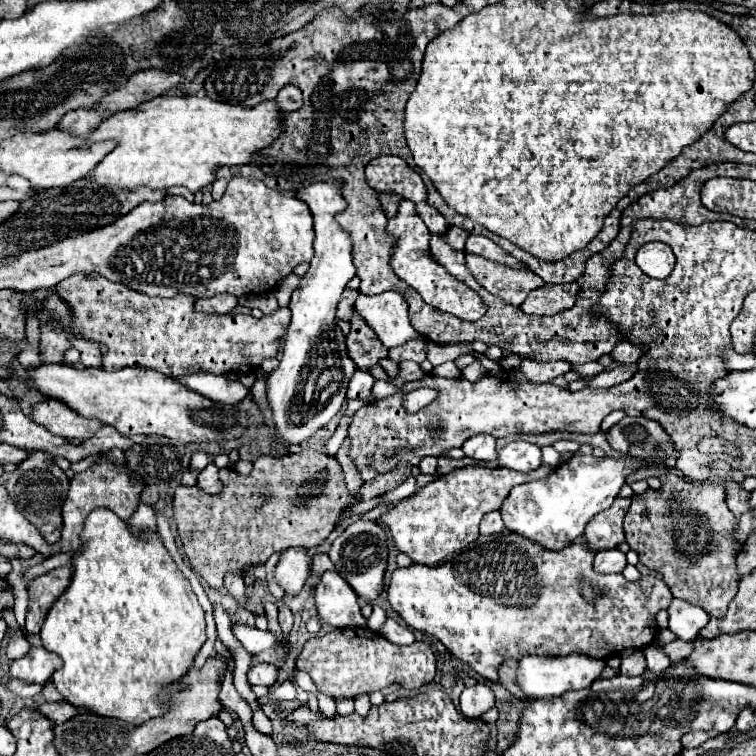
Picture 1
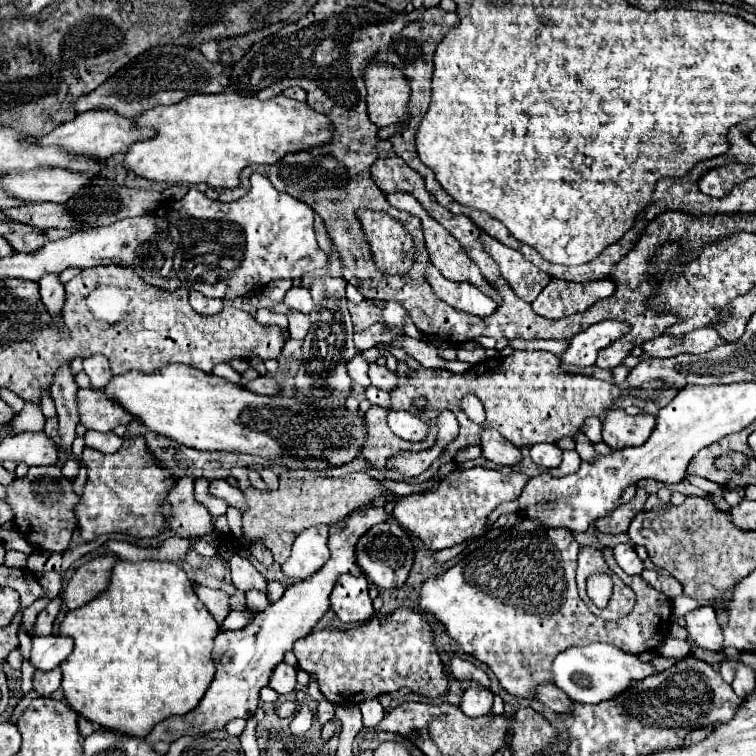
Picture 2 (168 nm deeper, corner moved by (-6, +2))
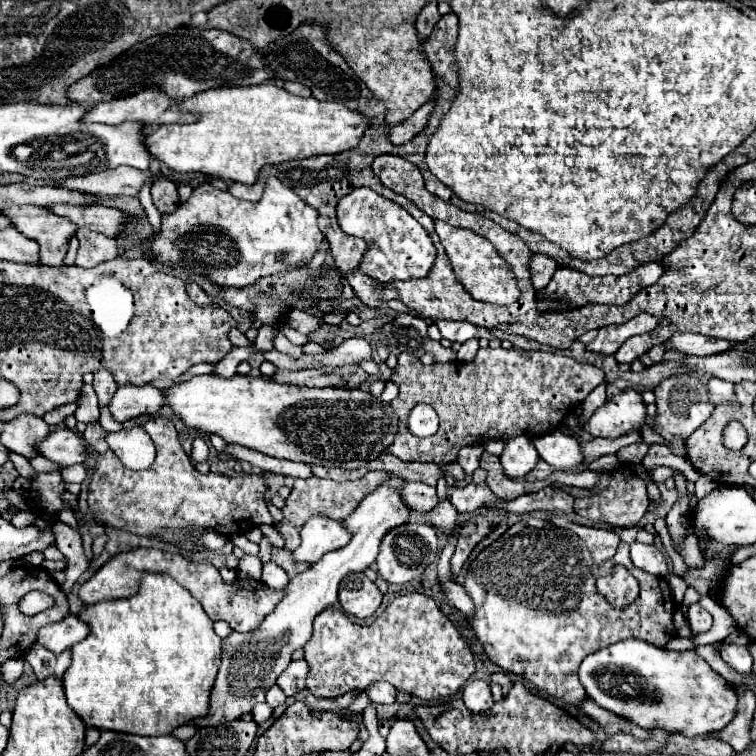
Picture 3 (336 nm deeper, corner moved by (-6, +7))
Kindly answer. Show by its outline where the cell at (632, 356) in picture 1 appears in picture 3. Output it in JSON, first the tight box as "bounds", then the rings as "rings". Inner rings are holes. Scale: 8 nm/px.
{"bounds":[667,333,735,355],"rings":[[[675,333],[667,345],[687,355],[715,355],[715,353],[729,351],[735,343],[727,339],[699,335],[699,333]]]}

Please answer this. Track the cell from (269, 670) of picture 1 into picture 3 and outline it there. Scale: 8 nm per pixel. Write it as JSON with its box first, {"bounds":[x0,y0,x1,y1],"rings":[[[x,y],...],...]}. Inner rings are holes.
{"bounds":[277,659,309,697],"rings":[[[305,659],[301,661],[291,661],[289,667],[279,675],[277,679],[277,685],[285,691],[285,695],[293,697],[297,695],[299,691],[303,691],[307,685],[305,685],[305,679],[309,675],[309,665]]]}

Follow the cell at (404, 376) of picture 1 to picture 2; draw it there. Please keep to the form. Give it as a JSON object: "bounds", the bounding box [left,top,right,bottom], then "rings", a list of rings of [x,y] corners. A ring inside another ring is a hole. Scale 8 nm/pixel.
{"bounds":[369,362,399,392],"rings":[[[377,362],[369,364],[369,378],[371,378],[373,386],[377,386],[377,388],[381,388],[385,392],[393,392],[397,388],[397,384],[399,384],[397,372],[391,372],[391,370],[387,370],[385,366],[381,366]]]}

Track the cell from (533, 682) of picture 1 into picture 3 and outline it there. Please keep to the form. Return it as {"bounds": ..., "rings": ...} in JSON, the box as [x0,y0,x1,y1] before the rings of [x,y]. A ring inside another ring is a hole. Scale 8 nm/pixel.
{"bounds":[579,639,737,737],"rings":[[[627,639],[585,657],[585,661],[579,667],[579,679],[587,695],[595,703],[613,711],[619,717],[633,721],[643,729],[663,727],[665,731],[671,733],[697,737],[697,735],[721,731],[737,715],[735,687],[727,683],[719,673],[715,673],[695,651],[667,651],[641,639]]]}

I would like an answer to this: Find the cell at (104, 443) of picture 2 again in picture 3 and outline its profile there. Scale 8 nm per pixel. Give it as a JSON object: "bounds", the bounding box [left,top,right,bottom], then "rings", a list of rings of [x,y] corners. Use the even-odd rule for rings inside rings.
{"bounds":[107,427,156,469],"rings":[[[143,427],[121,429],[119,433],[109,433],[107,443],[111,451],[127,465],[129,469],[147,469],[156,457],[156,449],[151,437]]]}

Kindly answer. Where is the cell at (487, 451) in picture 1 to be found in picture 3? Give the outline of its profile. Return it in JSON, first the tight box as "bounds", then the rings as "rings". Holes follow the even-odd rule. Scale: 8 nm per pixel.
{"bounds":[501,435,539,479],"rings":[[[521,435],[505,443],[505,451],[501,455],[501,467],[507,477],[511,479],[525,477],[537,465],[537,461],[539,461],[539,453],[531,439]]]}

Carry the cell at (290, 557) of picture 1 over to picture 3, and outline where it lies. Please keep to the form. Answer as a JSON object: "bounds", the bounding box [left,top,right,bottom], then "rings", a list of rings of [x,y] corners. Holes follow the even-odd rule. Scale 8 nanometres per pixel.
{"bounds":[293,517,351,563],"rings":[[[311,517],[301,531],[301,545],[293,551],[297,563],[317,563],[325,553],[347,545],[351,533],[343,523],[327,517]]]}

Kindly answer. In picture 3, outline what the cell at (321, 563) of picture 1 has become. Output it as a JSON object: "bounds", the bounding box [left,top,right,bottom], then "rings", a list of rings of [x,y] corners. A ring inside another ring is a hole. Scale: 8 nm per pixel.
{"bounds":[191,473,411,727],"rings":[[[387,473],[387,479],[359,503],[359,507],[353,511],[349,519],[343,521],[345,527],[353,531],[351,543],[347,543],[339,551],[331,551],[323,555],[323,559],[319,559],[307,571],[293,577],[287,585],[287,595],[275,607],[275,611],[261,623],[259,629],[249,631],[249,633],[231,631],[223,639],[221,667],[219,667],[219,675],[211,693],[209,715],[195,719],[191,723],[199,727],[229,723],[229,721],[239,719],[245,713],[251,713],[251,709],[257,703],[265,701],[265,693],[269,691],[269,687],[275,685],[277,677],[291,663],[291,653],[303,647],[311,639],[313,619],[323,609],[331,607],[337,601],[339,581],[351,571],[367,569],[379,555],[379,543],[383,541],[383,535],[387,535],[387,531],[391,531],[393,527],[407,523],[411,509],[401,499],[403,485],[405,485],[405,479],[397,477],[395,473]]]}

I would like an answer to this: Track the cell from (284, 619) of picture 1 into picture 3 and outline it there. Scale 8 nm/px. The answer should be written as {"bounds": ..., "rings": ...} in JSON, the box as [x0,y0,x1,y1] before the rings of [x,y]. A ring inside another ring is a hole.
{"bounds":[263,561,289,589],"rings":[[[267,561],[263,563],[263,583],[271,589],[285,589],[289,583],[289,577],[279,565]]]}

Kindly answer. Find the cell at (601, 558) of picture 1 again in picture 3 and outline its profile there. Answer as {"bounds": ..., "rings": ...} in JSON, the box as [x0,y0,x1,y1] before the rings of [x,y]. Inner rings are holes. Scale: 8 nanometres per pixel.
{"bounds":[631,543,667,577],"rings":[[[633,543],[631,545],[631,561],[635,563],[635,567],[665,577],[667,571],[667,559],[663,555],[663,551],[659,551],[655,545],[643,545],[643,543]]]}

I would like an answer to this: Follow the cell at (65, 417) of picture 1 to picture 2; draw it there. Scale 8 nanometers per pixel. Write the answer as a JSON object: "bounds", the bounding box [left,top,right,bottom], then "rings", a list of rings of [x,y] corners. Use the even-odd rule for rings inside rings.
{"bounds":[77,390,131,432],"rings":[[[79,390],[77,392],[77,408],[79,408],[79,424],[87,430],[111,432],[119,424],[129,424],[131,414],[125,412],[119,404],[107,400],[97,390]]]}

